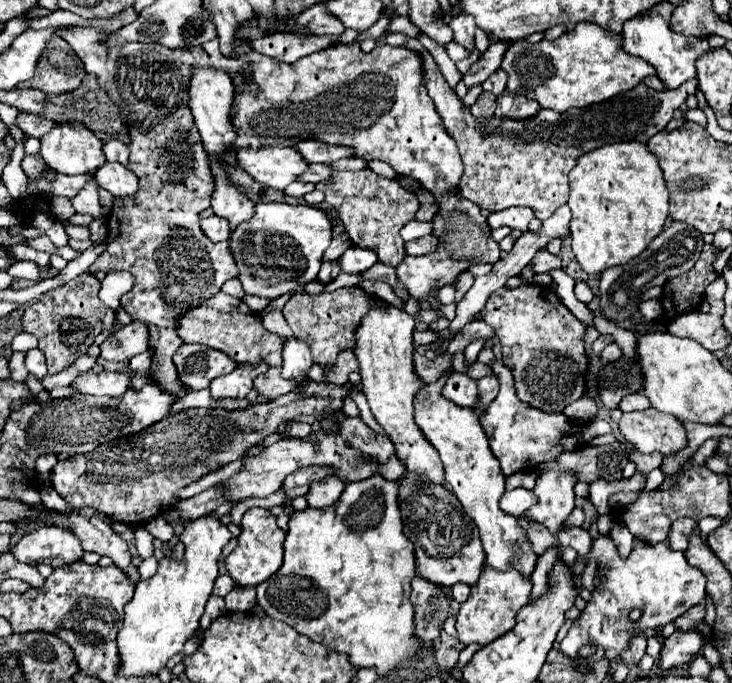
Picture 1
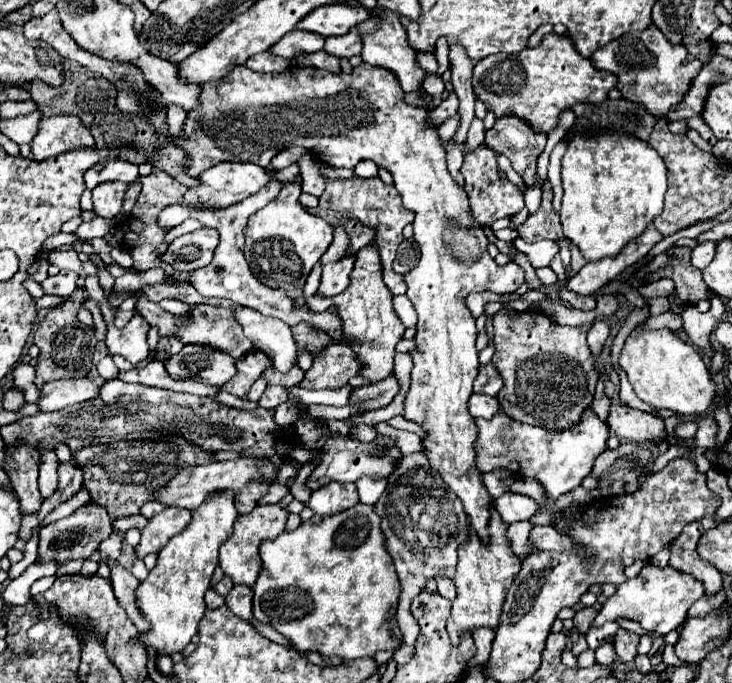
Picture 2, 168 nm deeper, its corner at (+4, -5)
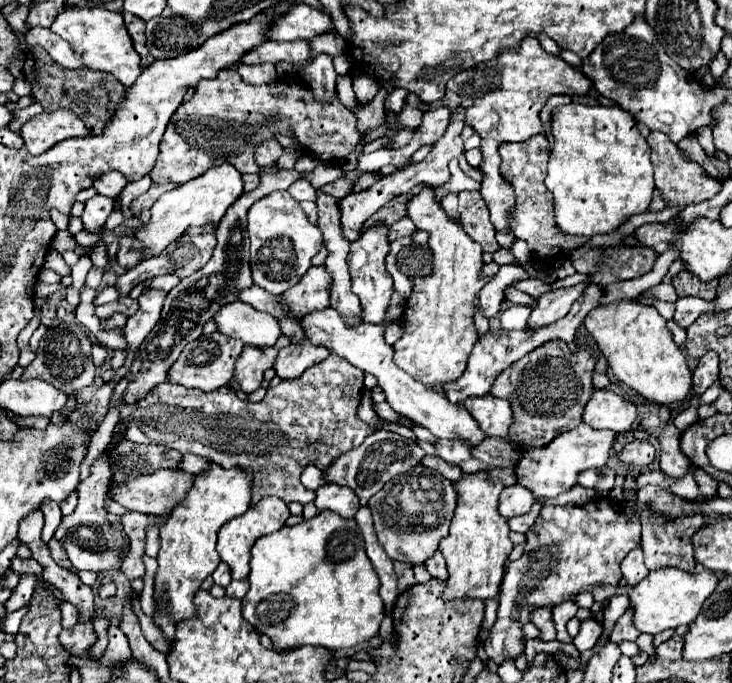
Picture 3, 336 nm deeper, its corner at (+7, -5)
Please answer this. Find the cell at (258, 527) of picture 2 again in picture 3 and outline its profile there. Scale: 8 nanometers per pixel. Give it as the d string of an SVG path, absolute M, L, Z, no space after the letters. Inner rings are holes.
M269 496L259 500L259 504L255 508L249 508L243 516L237 516L233 520L229 520L221 530L219 530L219 540L217 540L217 552L221 556L221 560L225 564L229 564L231 568L231 576L235 580L243 580L249 576L249 550L255 544L255 540L263 534L271 534L275 530L279 530L285 520L289 518L289 510L287 504L277 498L277 496Z

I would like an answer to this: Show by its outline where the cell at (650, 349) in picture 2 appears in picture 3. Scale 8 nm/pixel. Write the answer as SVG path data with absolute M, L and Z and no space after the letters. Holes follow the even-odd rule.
M621 300L609 306L599 306L587 314L585 326L607 358L613 374L647 402L663 406L683 402L689 396L693 388L693 372L683 350L673 340L667 320L659 316L653 306L645 306L637 300Z

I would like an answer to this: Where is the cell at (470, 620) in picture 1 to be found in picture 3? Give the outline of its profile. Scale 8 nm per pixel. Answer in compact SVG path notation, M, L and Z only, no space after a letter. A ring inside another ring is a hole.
M463 474L455 484L459 504L455 516L451 520L449 536L439 544L439 552L447 560L449 580L445 586L445 602L453 600L481 600L497 598L499 586L503 580L505 564L513 550L513 542L509 538L509 524L497 512L499 494L503 490L501 482L489 482L487 474Z

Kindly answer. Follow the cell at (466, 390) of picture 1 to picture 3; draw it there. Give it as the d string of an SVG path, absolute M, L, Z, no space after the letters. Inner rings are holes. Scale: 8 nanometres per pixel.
M491 394L469 396L465 400L465 408L487 436L507 438L507 428L511 426L511 406L507 400L495 398Z

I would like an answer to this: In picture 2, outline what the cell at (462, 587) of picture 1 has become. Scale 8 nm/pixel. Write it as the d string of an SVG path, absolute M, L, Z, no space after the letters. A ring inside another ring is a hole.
M436 576L436 584L438 584L438 594L440 596L444 596L448 600L456 598L456 588L454 588L452 580L446 580L446 576Z

